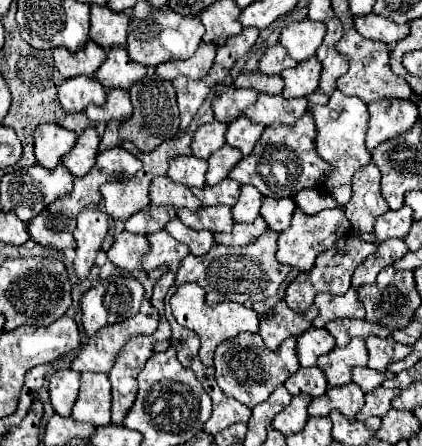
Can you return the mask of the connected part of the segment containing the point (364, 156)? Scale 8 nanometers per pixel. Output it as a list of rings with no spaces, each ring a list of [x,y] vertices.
[[[334,91],[330,101],[326,105],[310,105],[308,107],[314,115],[318,137],[316,137],[316,151],[320,157],[324,157],[328,163],[332,163],[334,171],[324,181],[324,189],[328,195],[332,195],[338,205],[346,205],[352,197],[352,175],[362,165],[370,163],[370,153],[364,145],[366,137],[366,125],[368,125],[368,107],[358,97],[348,97],[340,91]]]

